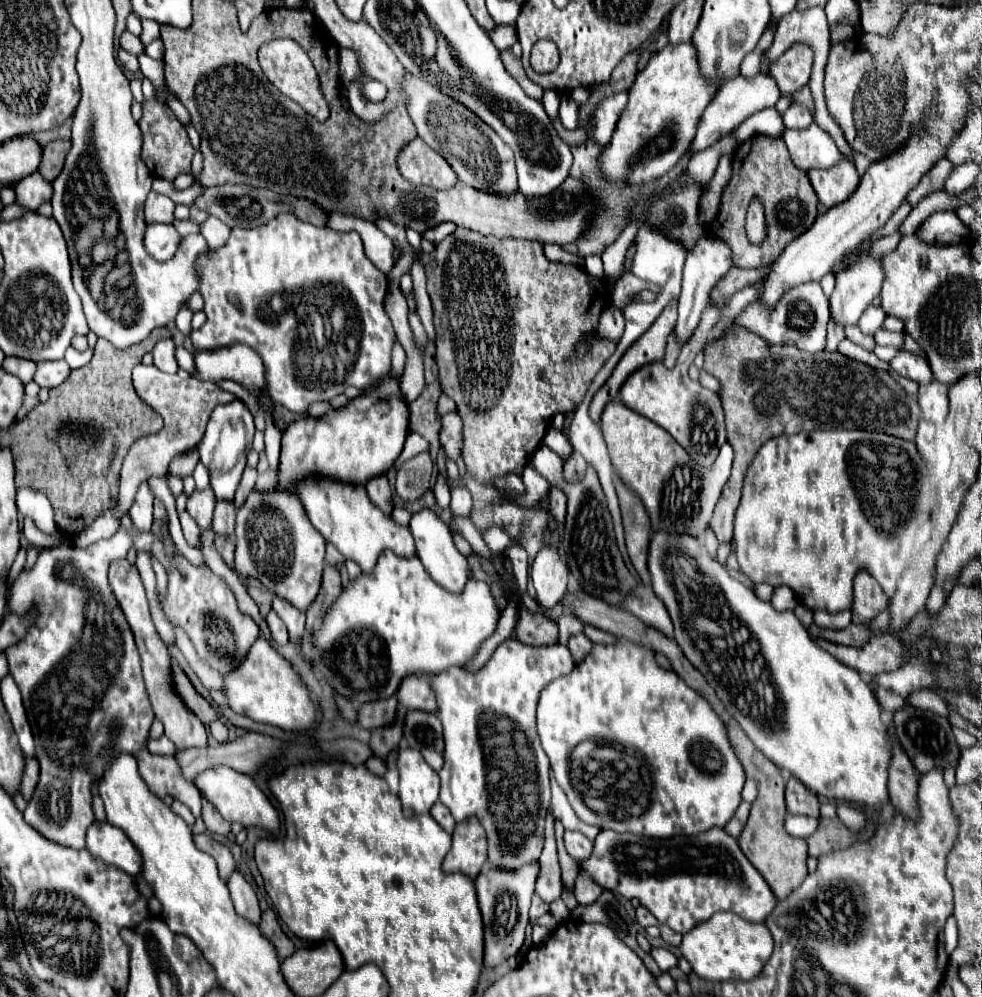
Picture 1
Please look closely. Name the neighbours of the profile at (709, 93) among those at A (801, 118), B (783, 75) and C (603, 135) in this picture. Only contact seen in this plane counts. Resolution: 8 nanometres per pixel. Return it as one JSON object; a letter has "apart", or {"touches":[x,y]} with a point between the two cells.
{"A":"apart","B":"apart","C":{"touches":[618,118]}}

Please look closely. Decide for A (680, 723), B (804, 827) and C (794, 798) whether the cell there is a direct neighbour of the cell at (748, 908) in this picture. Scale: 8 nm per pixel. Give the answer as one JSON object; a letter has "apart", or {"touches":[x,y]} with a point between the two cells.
{"A":{"touches":[660,838]},"B":"apart","C":"apart"}

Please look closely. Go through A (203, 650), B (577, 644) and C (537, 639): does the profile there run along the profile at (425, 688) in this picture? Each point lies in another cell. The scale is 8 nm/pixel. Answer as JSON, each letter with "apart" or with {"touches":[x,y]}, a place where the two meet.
{"A":"apart","B":"apart","C":"apart"}

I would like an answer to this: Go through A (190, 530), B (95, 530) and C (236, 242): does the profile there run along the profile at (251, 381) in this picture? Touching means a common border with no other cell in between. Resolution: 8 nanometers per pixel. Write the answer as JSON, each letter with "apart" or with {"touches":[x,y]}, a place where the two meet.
{"A":"apart","B":{"touches":[203,381]},"C":{"touches":[252,349]}}

